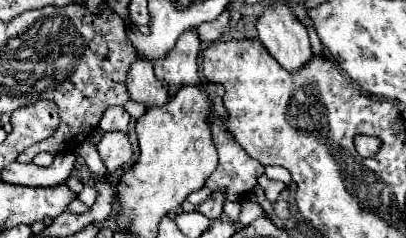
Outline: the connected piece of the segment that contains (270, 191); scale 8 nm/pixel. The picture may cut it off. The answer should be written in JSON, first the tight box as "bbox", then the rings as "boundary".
{"bbox":[258,175,286,203],"boundary":[[[262,175],[260,177],[260,181],[258,181],[258,185],[264,189],[264,195],[266,195],[266,199],[270,201],[270,203],[274,203],[276,199],[278,199],[278,195],[282,193],[282,189],[286,187],[284,183],[276,183],[276,181],[272,181],[272,179],[268,179],[266,175]]]}

